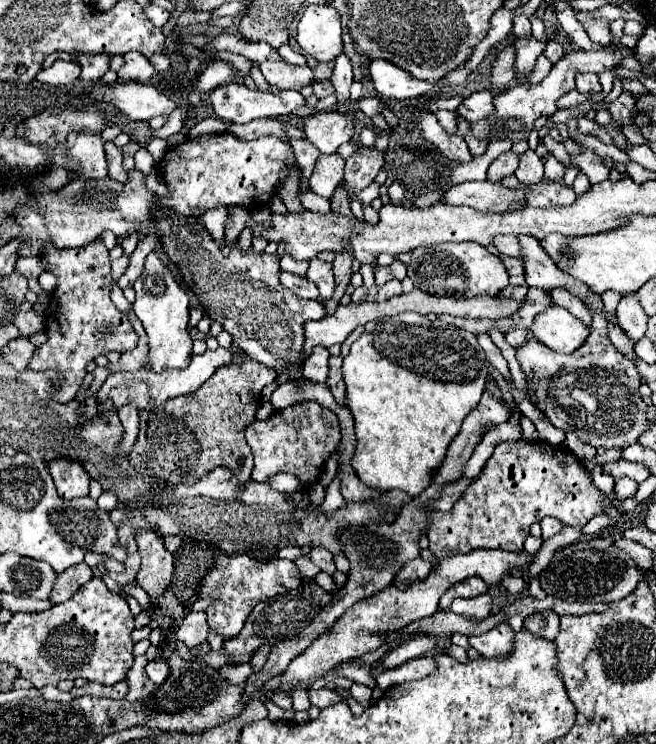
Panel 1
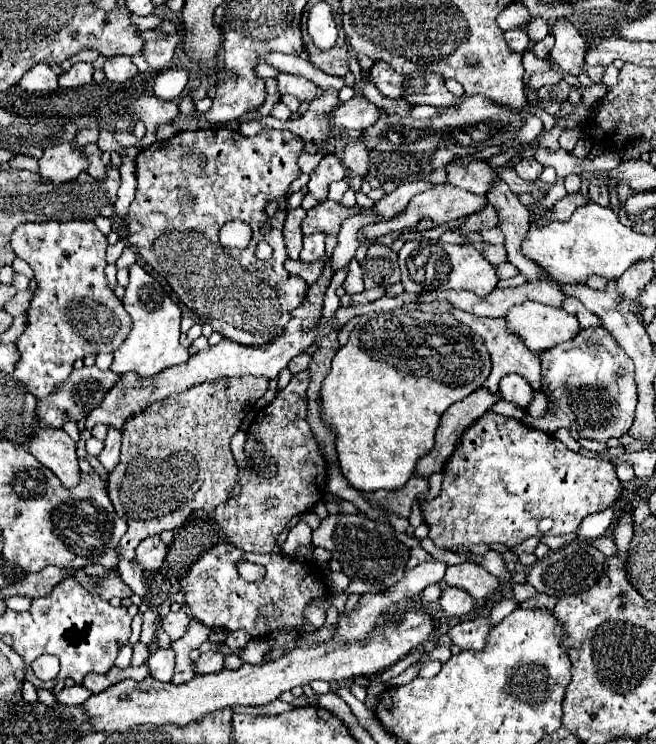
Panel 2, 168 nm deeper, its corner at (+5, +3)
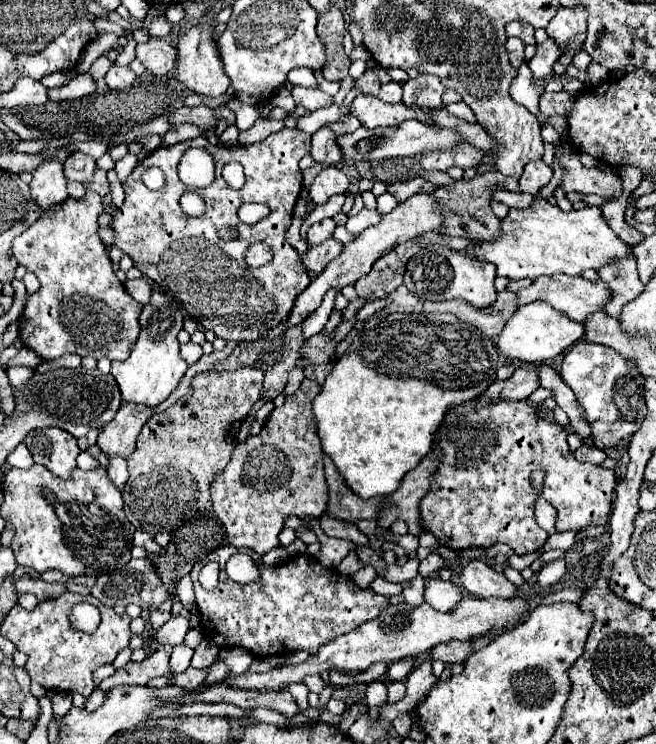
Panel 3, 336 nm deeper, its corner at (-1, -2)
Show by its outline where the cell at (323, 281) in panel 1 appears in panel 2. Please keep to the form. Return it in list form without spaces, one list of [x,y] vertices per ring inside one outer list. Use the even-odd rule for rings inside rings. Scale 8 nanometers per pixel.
[[[321,232],[305,236],[303,238],[303,250],[301,250],[301,262],[311,264],[311,262],[317,262],[319,258],[323,258],[325,256],[323,240],[325,240],[325,234],[321,234]]]

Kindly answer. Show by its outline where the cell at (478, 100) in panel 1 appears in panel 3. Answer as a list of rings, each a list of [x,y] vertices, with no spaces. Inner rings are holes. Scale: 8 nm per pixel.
[[[421,73],[415,79],[409,79],[403,83],[403,103],[405,105],[419,105],[419,107],[429,107],[429,109],[441,109],[441,95],[445,87],[435,75]]]

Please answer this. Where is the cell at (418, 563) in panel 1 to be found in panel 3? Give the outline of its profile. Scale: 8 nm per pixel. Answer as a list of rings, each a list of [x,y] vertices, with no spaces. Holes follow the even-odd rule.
[[[433,551],[429,557],[425,557],[425,559],[421,561],[421,565],[419,565],[419,573],[427,579],[431,573],[439,571],[439,569],[443,567],[443,563],[445,563],[445,561],[443,561],[443,557],[441,557],[439,553],[435,553],[435,551]]]

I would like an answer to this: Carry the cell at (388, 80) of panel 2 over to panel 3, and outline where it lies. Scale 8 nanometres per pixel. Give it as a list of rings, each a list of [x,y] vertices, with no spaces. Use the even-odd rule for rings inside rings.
[[[391,81],[387,85],[381,85],[377,97],[387,101],[387,103],[401,103],[401,85],[395,83],[395,81]]]

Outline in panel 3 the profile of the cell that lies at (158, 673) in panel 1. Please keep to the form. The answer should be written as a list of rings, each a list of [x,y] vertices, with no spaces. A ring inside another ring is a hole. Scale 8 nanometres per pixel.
[[[185,643],[173,647],[173,653],[171,653],[171,669],[173,669],[173,673],[183,673],[189,667],[191,657],[193,657],[193,649],[187,647]]]

